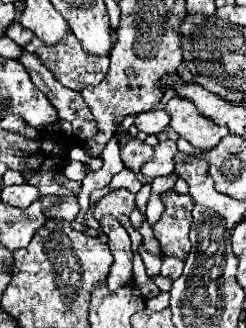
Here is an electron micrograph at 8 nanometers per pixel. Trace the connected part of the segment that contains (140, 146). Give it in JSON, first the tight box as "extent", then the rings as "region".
{"extent":[115,124,155,184],"region":[[[117,124],[117,132],[115,132],[115,134],[117,134],[117,138],[119,138],[119,146],[121,146],[121,158],[123,158],[125,166],[135,170],[135,173],[142,184],[151,184],[153,180],[150,178],[145,178],[141,174],[140,169],[141,166],[147,162],[147,160],[151,160],[151,158],[153,158],[153,154],[155,154],[153,146],[149,146],[149,144],[141,142],[139,138],[131,136],[129,132],[121,132],[121,124]]]}

